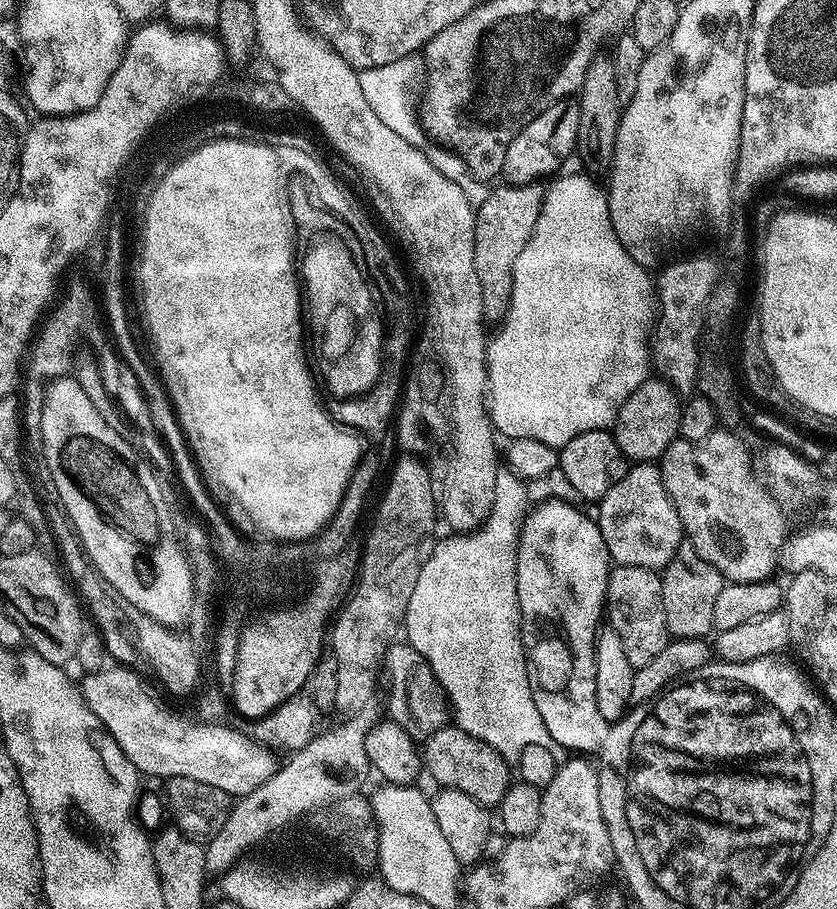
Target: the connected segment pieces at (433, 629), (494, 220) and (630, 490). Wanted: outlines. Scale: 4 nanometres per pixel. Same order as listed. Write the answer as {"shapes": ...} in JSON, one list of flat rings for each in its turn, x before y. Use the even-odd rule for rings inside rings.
{"shapes":[[[504,468,497,469,494,482,494,502,491,514,482,528,470,533,450,534,435,543,432,555,422,566,414,594,410,594,408,609,404,615,403,631,408,631,407,643,422,658,430,662,434,674,448,695,455,727,466,730,474,738,494,746,505,760,514,762,526,746,546,746,550,754,563,757,566,750,554,742,538,706,534,706,532,680,528,677,528,658,524,639,520,633,520,607,516,589,516,548,520,527,528,512,526,500,529,487,504,488]],[[539,183,508,184,504,188,493,187,486,202,475,209,474,222,474,270,478,270,478,286,482,286,482,306,485,321,503,321,512,301,514,262,518,254,530,242,530,234,536,225,545,189],[541,187,541,188,540,188]],[[633,463,627,474,614,482,610,490,606,490,604,497,598,501,598,508,598,523,613,565,662,570,672,561,678,546,685,543,678,510,670,494,666,494,659,467,655,463]]]}

